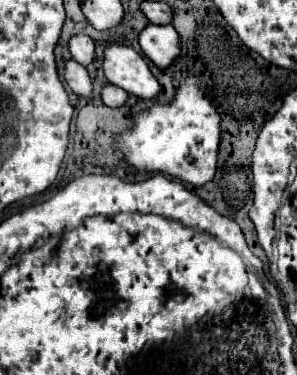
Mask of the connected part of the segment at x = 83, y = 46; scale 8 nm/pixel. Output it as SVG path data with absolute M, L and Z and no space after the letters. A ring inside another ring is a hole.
M72 35L68 41L68 49L74 61L88 65L94 59L94 41L88 35Z

